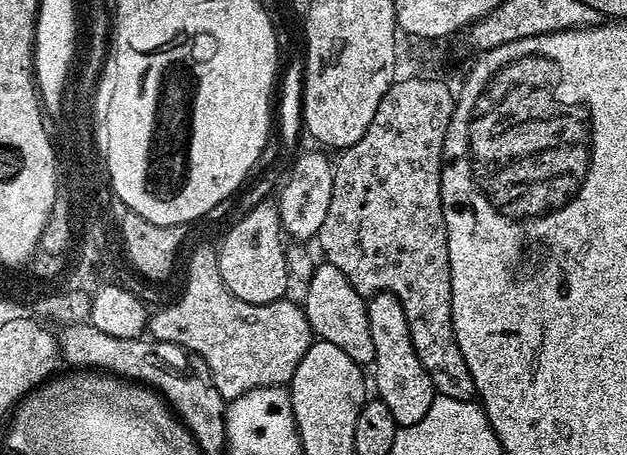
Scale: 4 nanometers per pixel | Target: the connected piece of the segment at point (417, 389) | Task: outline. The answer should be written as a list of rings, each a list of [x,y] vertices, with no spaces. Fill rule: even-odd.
[[[376,293],[366,302],[368,311],[368,331],[372,331],[372,347],[374,360],[372,385],[378,388],[377,400],[383,401],[399,427],[415,425],[428,415],[435,399],[434,384],[424,371],[424,363],[416,355],[412,347],[412,335],[408,331],[408,319],[404,315],[404,307],[400,299],[391,293]]]

